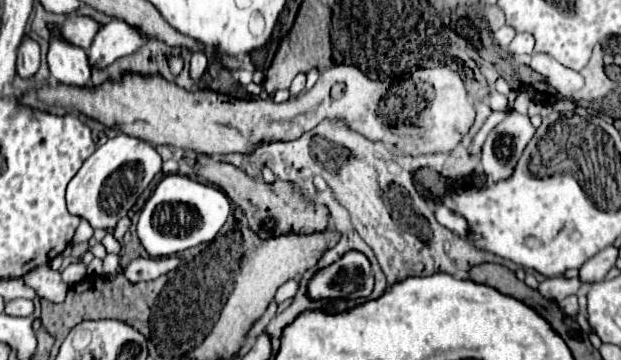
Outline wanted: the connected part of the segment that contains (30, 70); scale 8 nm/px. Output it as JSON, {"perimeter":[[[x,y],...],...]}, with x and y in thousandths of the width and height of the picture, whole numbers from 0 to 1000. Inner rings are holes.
{"perimeter":[[[39,103],[39,114],[29,131],[26,197],[35,219],[48,219],[58,208],[61,186],[64,186],[64,131],[48,103]]]}

